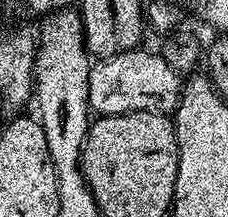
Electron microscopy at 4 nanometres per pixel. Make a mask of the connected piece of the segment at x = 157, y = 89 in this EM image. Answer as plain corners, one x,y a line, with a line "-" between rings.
134,50
106,56
98,59
89,70
89,107
97,116
114,116
115,114
127,114
128,112
160,112
162,114
176,113
177,103
181,101
183,87
182,73
176,72
165,61
164,56
153,52
141,52

